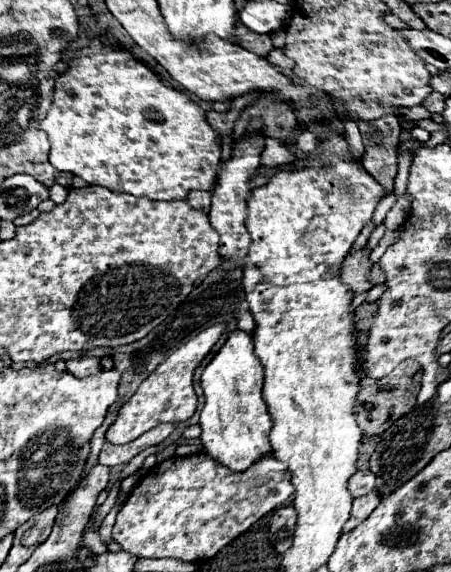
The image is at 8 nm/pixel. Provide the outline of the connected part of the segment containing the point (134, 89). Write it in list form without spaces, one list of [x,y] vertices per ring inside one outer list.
[[[99,41],[73,55],[69,69],[57,77],[53,105],[39,123],[39,129],[49,135],[49,161],[55,169],[69,171],[89,185],[103,185],[121,193],[163,201],[185,199],[193,189],[211,189],[219,171],[221,149],[217,145],[217,133],[205,121],[205,111],[185,93],[159,81],[133,55]]]

